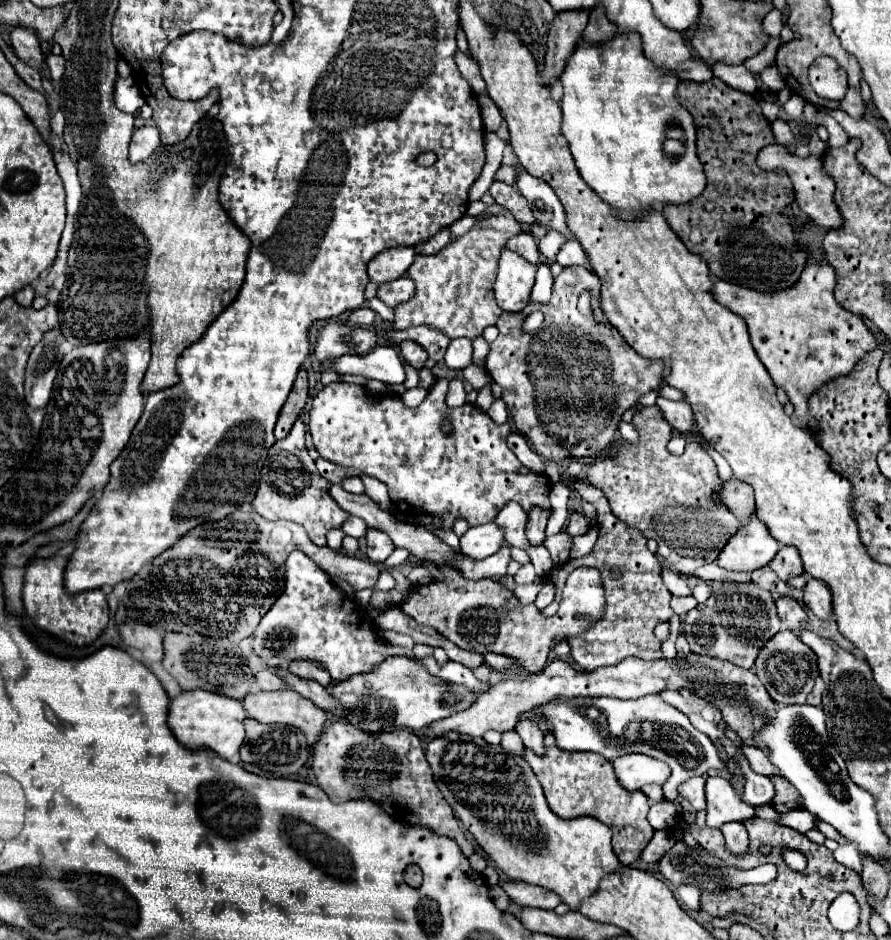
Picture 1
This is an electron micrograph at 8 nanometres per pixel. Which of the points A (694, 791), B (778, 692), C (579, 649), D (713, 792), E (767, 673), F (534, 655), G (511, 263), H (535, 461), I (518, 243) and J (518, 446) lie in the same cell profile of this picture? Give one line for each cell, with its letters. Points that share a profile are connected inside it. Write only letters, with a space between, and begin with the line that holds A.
A
B E
C
D
F
G
H J
I

